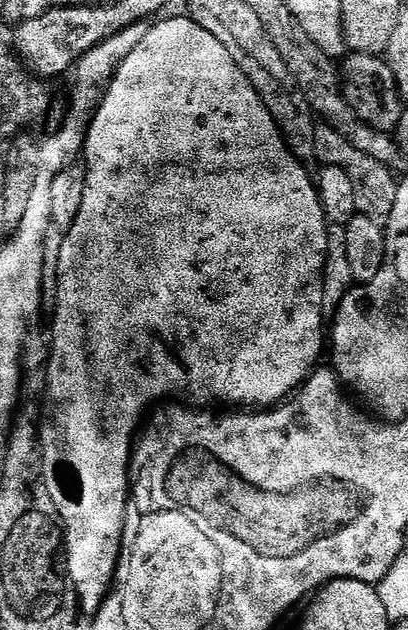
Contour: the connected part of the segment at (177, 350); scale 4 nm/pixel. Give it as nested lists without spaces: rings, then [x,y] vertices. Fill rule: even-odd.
[[[183,18],[168,19],[158,24],[152,35],[145,37],[144,43],[164,55],[172,55],[188,43],[188,55],[162,60],[160,71],[152,71],[156,67],[152,59],[125,58],[107,84],[108,92],[103,92],[84,137],[84,192],[80,195],[76,216],[56,251],[52,348],[48,351],[48,368],[44,371],[44,396],[32,415],[36,419],[44,419],[40,431],[38,427],[38,475],[44,478],[44,491],[64,522],[67,578],[70,583],[72,578],[89,613],[103,604],[114,583],[118,547],[112,544],[112,499],[120,499],[124,494],[127,496],[130,491],[130,452],[134,447],[134,436],[141,426],[140,414],[161,401],[192,401],[188,399],[221,399],[232,409],[271,409],[285,402],[303,384],[317,366],[320,350],[326,347],[326,312],[318,298],[318,284],[326,270],[330,224],[324,217],[313,176],[308,176],[304,168],[307,166],[288,150],[284,136],[258,97],[254,85],[250,85],[246,73],[238,69],[234,57],[226,53],[226,45],[222,45],[218,37],[206,33],[206,29],[197,27],[191,18]],[[108,391],[112,394],[112,415],[116,418],[113,423],[108,412]]]

